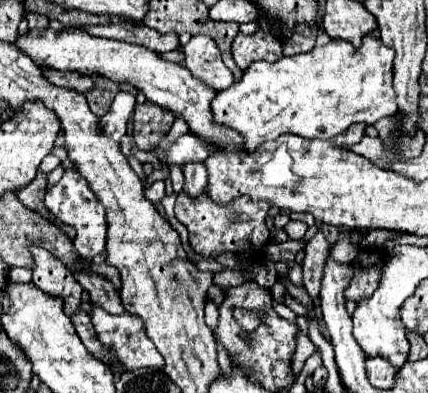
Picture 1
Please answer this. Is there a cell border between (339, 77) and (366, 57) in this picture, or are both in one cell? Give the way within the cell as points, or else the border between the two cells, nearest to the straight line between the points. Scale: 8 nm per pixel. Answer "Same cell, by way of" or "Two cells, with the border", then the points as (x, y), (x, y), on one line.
Same cell, by way of (367, 58)

